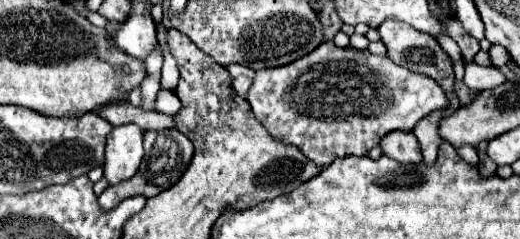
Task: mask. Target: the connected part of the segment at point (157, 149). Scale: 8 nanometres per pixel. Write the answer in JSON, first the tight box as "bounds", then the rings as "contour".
{"bounds":[99,129,193,211],"contour":[[[163,129],[163,131],[145,131],[145,159],[137,171],[137,175],[129,181],[123,181],[119,185],[107,187],[101,195],[99,195],[99,207],[103,211],[111,211],[113,207],[117,207],[123,199],[133,197],[133,195],[145,195],[145,197],[155,197],[163,191],[167,191],[169,187],[173,187],[181,175],[187,169],[187,161],[193,159],[193,143],[179,133],[177,129]]]}

